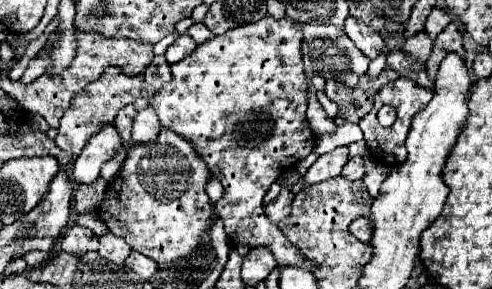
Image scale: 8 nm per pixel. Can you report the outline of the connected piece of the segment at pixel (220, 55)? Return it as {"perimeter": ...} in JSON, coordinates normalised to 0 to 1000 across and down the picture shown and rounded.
{"perimeter":[[[541,55],[528,76],[472,97],[447,125],[435,125],[431,138],[419,138],[386,194],[370,201],[362,221],[350,221],[350,277],[329,298],[321,332],[305,339],[305,360],[321,388],[329,436],[378,471],[378,484],[394,498],[398,526],[423,561],[431,609],[455,644],[455,678],[435,706],[435,720],[455,761],[463,824],[480,844],[504,844],[508,858],[549,858],[565,920],[606,920],[638,941],[638,913],[606,886],[606,858],[598,858],[577,824],[569,789],[541,754],[533,713],[533,685],[549,637],[581,581],[598,574],[610,547],[622,547],[638,519],[642,491],[642,471],[634,471],[622,415],[626,277],[614,242],[610,152],[614,111],[585,55],[573,69]]]}

